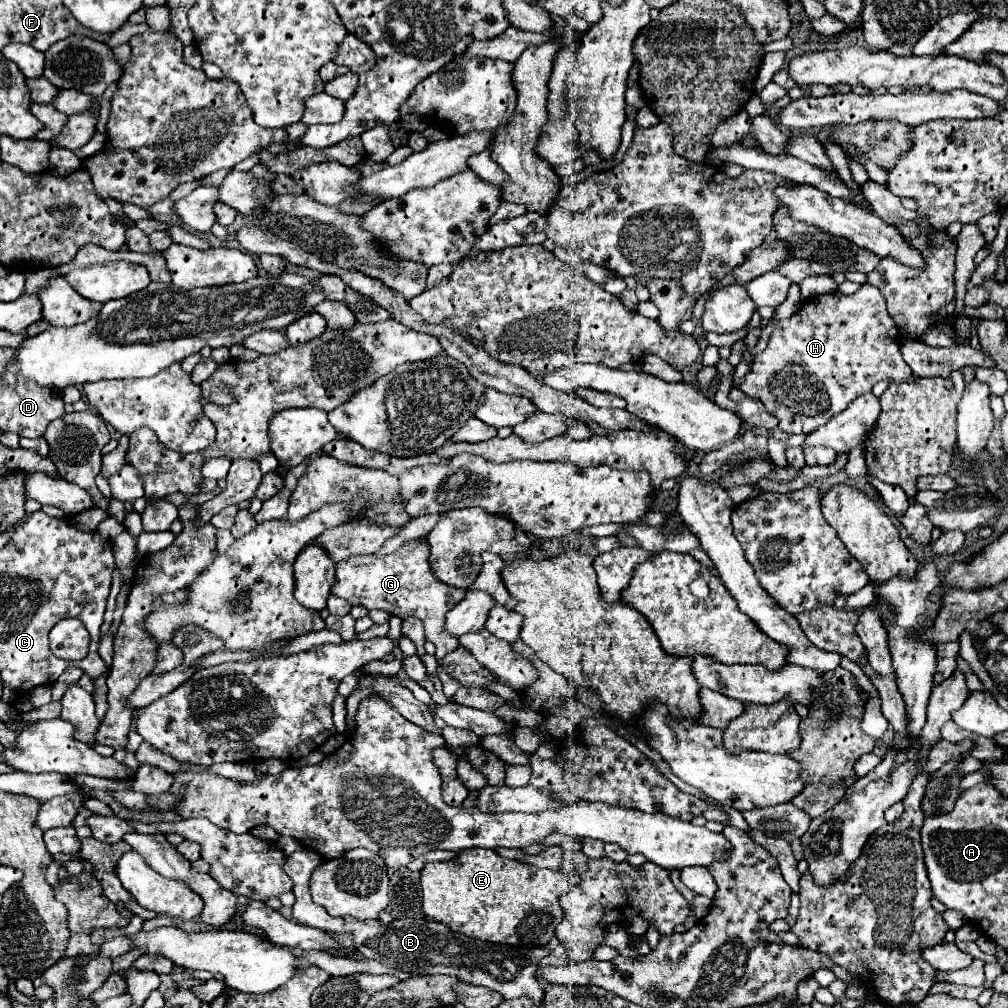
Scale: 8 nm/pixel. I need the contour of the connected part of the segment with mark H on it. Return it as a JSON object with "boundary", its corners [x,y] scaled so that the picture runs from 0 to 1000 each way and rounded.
{"boundary":[[[859,281],[845,293],[833,289],[802,297],[792,311],[774,316],[762,344],[748,354],[736,388],[758,400],[780,430],[804,430],[847,396],[865,388],[871,378],[903,378],[903,362],[893,350],[895,332],[881,314],[875,291]]]}

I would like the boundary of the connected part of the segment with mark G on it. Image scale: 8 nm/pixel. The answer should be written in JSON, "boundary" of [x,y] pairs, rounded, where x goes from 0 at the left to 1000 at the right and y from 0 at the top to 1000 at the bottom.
{"boundary":[[[423,533],[409,535],[401,539],[387,551],[353,551],[333,559],[333,578],[329,582],[329,590],[343,594],[349,600],[361,600],[363,604],[379,604],[393,612],[415,612],[421,618],[423,634],[433,640],[433,656],[435,656],[435,672],[440,680],[440,689],[448,695],[448,689],[456,682],[446,668],[440,664],[440,652],[454,644],[454,634],[444,632],[440,628],[440,610],[460,594],[462,586],[454,582],[446,582],[431,572],[425,561],[425,537]]]}

